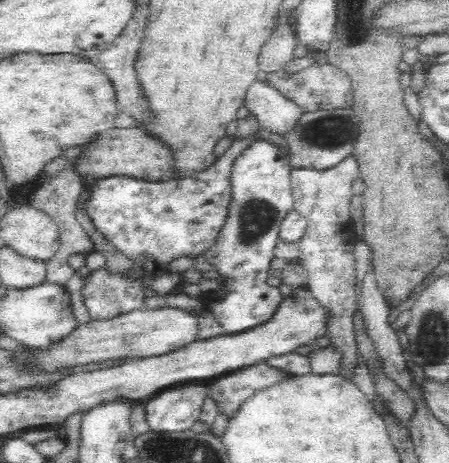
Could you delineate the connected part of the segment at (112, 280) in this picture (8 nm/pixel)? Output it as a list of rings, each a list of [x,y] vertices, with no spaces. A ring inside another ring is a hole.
[[[106,269],[93,271],[86,278],[86,307],[91,318],[108,318],[143,305],[144,286],[124,277],[122,273],[110,274]]]

